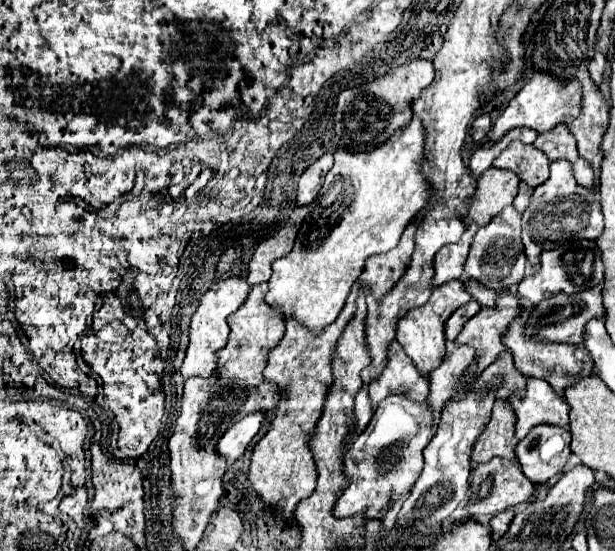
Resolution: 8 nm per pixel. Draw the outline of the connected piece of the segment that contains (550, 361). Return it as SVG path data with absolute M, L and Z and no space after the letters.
M523 308L521 316L517 320L513 320L513 326L503 336L505 346L513 352L515 368L523 376L543 378L543 380L547 380L551 384L551 388L557 394L563 394L575 382L595 374L595 362L593 362L591 354L585 350L585 346L549 346L549 344L543 344L543 342L533 342L533 338L525 338L523 336L523 324L525 324L527 316L529 316L529 308Z

